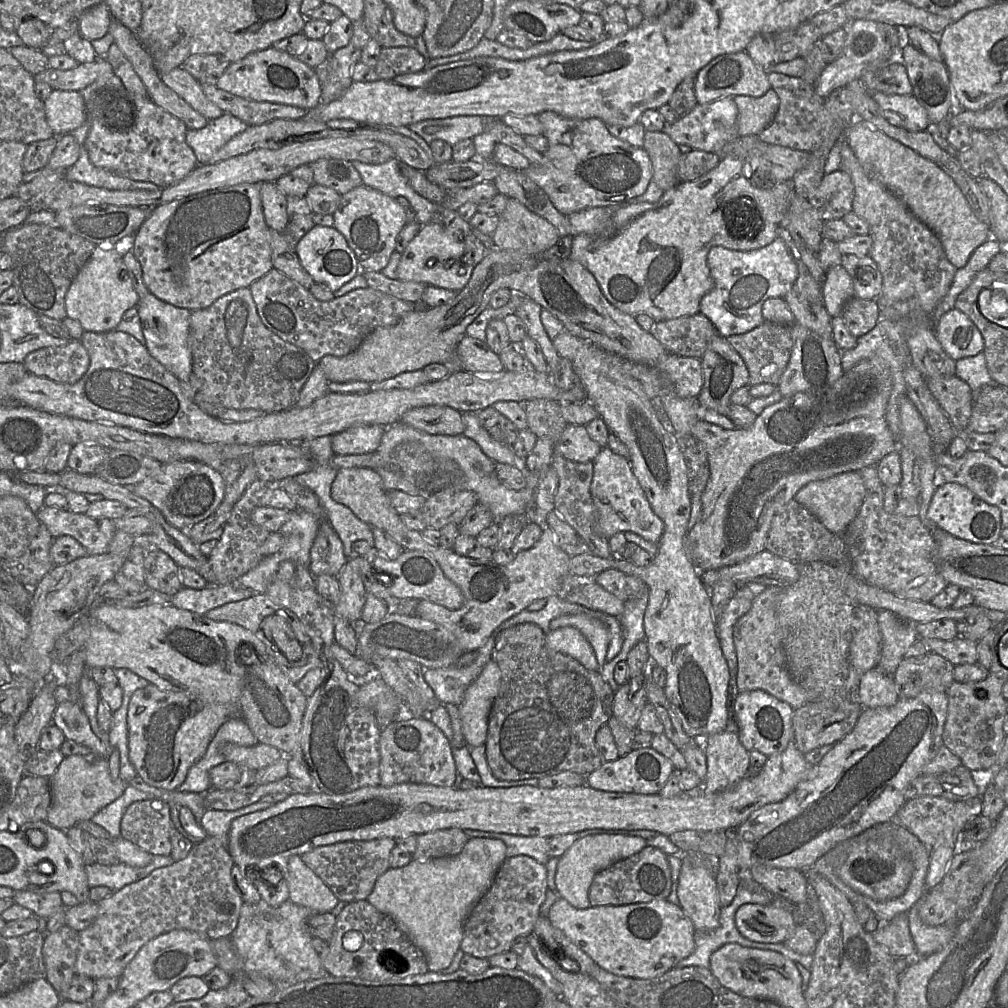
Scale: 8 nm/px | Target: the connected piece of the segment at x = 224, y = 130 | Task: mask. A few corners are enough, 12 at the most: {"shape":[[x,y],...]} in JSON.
{"shape":[[224,113],[198,130],[186,143],[198,165],[249,126]]}

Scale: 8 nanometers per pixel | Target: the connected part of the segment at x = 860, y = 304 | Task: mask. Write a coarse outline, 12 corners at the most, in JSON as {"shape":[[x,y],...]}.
{"shape":[[853,297],[841,316],[860,337],[880,321],[876,300]]}

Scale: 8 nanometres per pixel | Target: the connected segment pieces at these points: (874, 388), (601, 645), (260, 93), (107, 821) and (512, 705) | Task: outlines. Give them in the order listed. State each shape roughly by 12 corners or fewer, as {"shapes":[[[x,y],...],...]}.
{"shapes":[[[878,357],[753,425],[699,419],[699,571],[765,550],[810,482],[898,450]],[[587,614],[563,615],[550,630],[577,628],[591,644],[600,667],[606,661],[609,633]],[[272,47],[231,62],[215,86],[305,110],[321,103],[314,68]],[[127,785],[123,794],[90,820],[114,838],[121,819],[135,801],[155,798]],[[502,630],[484,746],[498,780],[587,776],[615,692],[548,647]]]}

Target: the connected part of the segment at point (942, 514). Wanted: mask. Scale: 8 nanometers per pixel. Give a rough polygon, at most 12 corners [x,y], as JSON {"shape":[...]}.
{"shape":[[954,482],[936,487],[927,519],[959,539],[992,544],[999,508]]}

